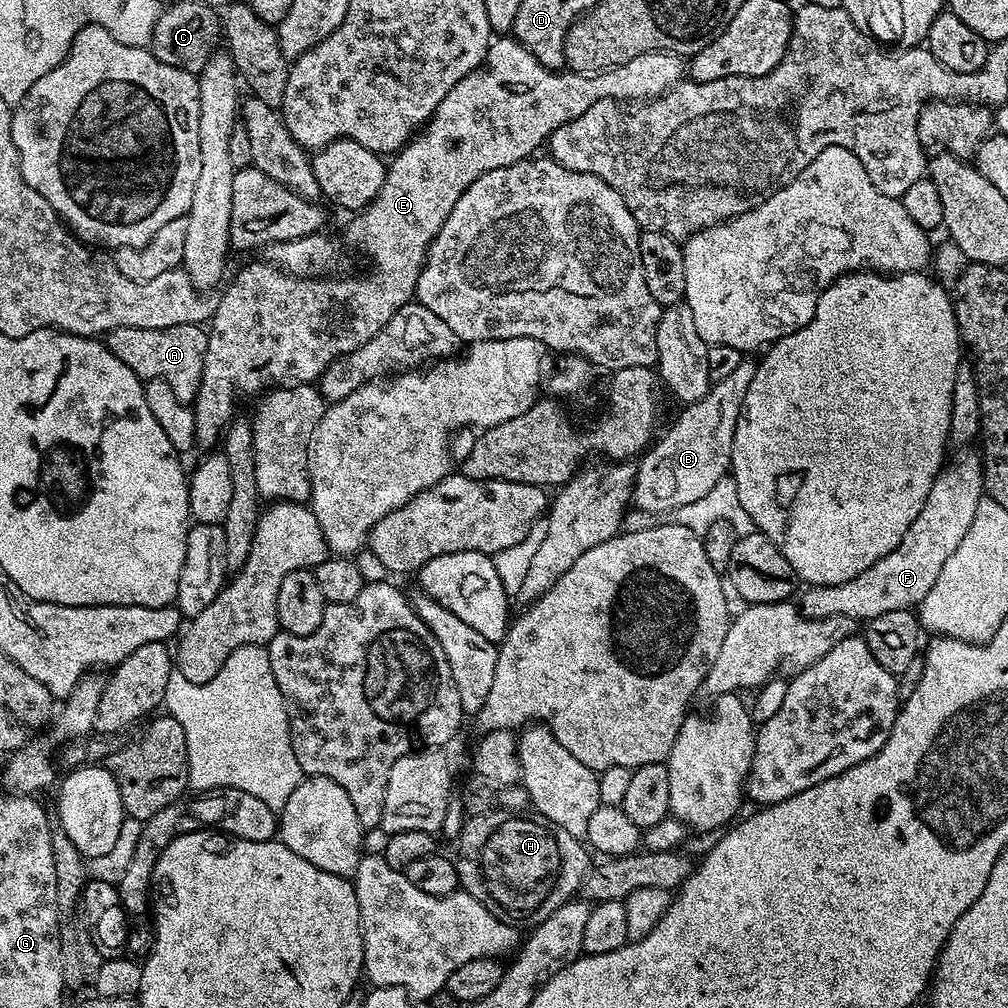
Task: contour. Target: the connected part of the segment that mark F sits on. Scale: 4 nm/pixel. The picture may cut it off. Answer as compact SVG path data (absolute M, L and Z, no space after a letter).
M972 450L957 451L960 453L956 460L949 459L941 468L934 478L934 486L930 486L930 494L926 494L926 506L922 506L918 518L910 522L906 538L902 538L886 558L878 558L870 570L862 570L862 574L850 578L850 582L809 587L808 593L799 597L800 612L809 620L845 616L857 622L867 622L878 614L886 614L886 610L919 606L926 594L930 594L930 586L934 586L938 574L942 574L946 558L950 558L950 554L958 550L962 538L966 538L966 530L970 530L970 522L974 522L974 510L978 510L978 502L986 496L984 461L975 451L968 451Z

